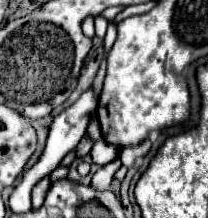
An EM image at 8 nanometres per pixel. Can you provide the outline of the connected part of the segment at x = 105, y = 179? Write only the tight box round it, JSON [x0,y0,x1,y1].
[90,156,121,192]

